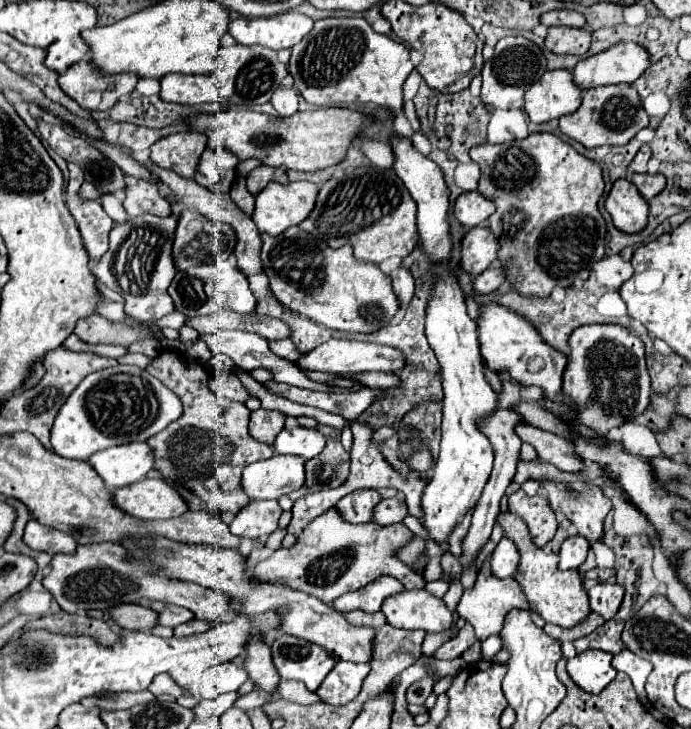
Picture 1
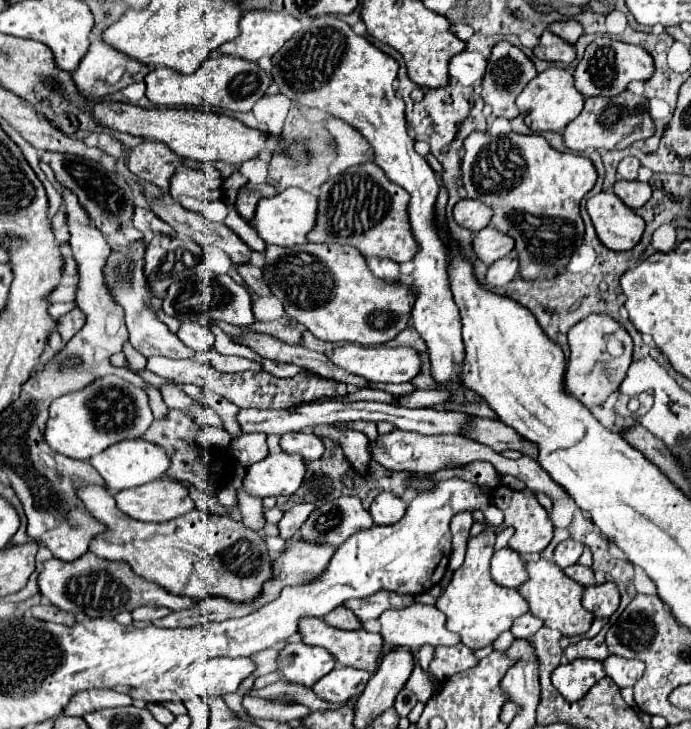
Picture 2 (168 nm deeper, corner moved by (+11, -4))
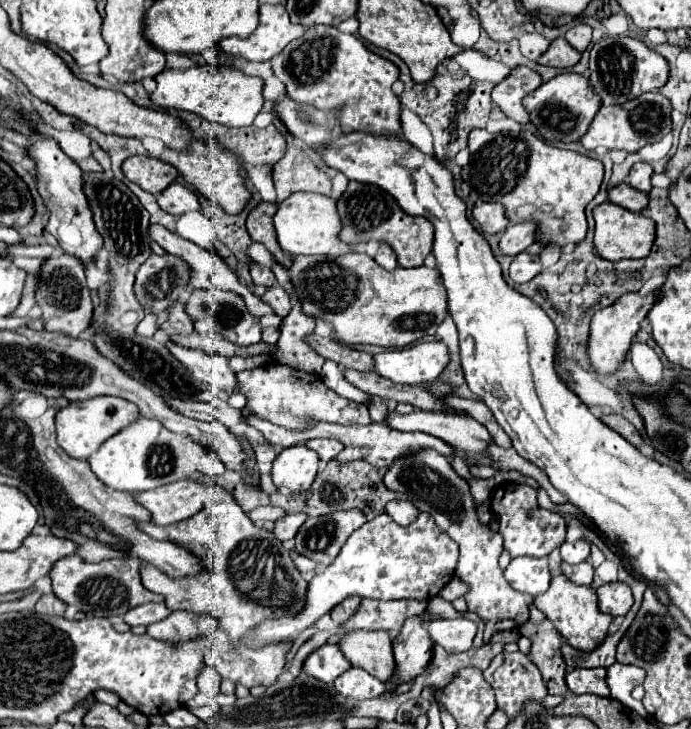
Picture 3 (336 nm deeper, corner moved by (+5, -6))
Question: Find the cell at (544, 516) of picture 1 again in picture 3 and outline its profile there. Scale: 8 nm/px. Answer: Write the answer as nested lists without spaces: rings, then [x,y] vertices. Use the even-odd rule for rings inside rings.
[[[504,483],[496,487],[496,491],[490,497],[492,501],[492,513],[496,515],[500,523],[500,533],[504,535],[504,549],[510,553],[510,557],[546,557],[556,547],[562,545],[566,537],[566,521],[562,515],[546,511],[538,507],[536,503],[536,491],[530,485],[520,483]],[[528,511],[534,515],[528,517]]]

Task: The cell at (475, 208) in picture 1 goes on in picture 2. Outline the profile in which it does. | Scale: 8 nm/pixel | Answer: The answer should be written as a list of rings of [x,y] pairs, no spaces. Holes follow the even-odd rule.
[[[460,199],[454,205],[454,219],[460,227],[466,227],[470,231],[480,231],[490,223],[492,217],[492,209],[488,209],[488,205],[484,205],[482,201],[476,199]]]

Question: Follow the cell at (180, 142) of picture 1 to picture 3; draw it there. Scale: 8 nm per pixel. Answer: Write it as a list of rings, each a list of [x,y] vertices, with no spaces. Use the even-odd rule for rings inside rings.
[[[130,157],[122,163],[122,173],[128,181],[140,185],[152,195],[160,195],[178,177],[174,167],[154,157]]]

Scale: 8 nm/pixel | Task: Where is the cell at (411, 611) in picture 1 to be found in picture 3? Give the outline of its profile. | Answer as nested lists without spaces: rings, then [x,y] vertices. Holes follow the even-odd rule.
[[[466,617],[428,621],[426,627],[432,635],[432,641],[442,645],[448,653],[468,651],[472,647],[472,641],[474,641],[476,629],[478,629],[476,623]]]

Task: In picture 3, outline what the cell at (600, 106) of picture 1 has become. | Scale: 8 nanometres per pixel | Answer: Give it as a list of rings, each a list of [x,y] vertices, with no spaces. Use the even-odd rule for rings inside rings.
[[[660,91],[642,93],[640,97],[628,101],[626,107],[620,107],[620,105],[602,107],[594,117],[594,123],[590,125],[590,131],[582,137],[582,145],[592,151],[598,147],[604,147],[608,151],[624,149],[628,153],[640,151],[644,145],[656,143],[672,131],[670,113],[672,113],[672,103],[664,95],[660,95]]]

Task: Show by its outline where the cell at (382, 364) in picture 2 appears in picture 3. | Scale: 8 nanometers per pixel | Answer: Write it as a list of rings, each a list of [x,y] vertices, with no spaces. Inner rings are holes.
[[[422,341],[412,347],[378,353],[374,361],[378,375],[394,383],[418,385],[438,379],[450,363],[450,353],[442,341]]]

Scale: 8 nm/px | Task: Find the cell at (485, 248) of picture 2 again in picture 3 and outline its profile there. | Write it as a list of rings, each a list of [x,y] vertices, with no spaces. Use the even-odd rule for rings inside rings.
[[[526,221],[526,223],[514,223],[508,225],[502,239],[500,239],[500,251],[504,255],[518,255],[526,251],[532,243],[536,241],[536,223]]]

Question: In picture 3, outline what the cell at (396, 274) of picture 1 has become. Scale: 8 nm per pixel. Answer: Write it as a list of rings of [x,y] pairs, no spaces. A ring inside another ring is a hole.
[[[380,243],[380,251],[376,253],[374,261],[376,261],[376,263],[380,263],[380,265],[382,265],[384,269],[388,269],[388,271],[392,271],[392,269],[396,269],[396,267],[398,267],[396,253],[394,253],[394,249],[390,249],[386,243]]]

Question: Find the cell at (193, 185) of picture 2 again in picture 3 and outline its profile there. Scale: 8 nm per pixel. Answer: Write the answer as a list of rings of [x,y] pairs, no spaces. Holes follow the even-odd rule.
[[[172,183],[158,195],[158,205],[162,211],[170,215],[182,215],[188,211],[200,211],[198,197],[192,189],[182,187],[180,183]]]

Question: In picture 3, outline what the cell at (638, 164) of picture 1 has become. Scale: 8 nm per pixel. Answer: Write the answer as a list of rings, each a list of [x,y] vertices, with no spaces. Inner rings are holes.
[[[636,163],[630,169],[630,175],[626,177],[626,183],[642,193],[650,193],[652,185],[650,185],[650,177],[652,177],[652,167],[648,163]]]

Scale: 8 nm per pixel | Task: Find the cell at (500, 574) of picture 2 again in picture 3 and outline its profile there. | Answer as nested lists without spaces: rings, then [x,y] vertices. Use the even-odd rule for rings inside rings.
[[[534,557],[512,559],[504,575],[510,587],[514,587],[520,593],[528,593],[532,597],[544,593],[552,581],[546,559],[534,559]]]

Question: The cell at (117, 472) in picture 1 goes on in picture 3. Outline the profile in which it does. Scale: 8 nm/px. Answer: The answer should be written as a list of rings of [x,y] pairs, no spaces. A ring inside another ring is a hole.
[[[138,417],[134,423],[118,431],[114,437],[106,439],[106,443],[98,447],[98,451],[88,459],[88,463],[92,473],[104,485],[130,493],[156,489],[160,485],[178,479],[188,479],[192,475],[216,477],[226,471],[226,467],[222,467],[222,461],[214,451],[202,447],[190,435],[168,431],[160,421],[148,417]]]

